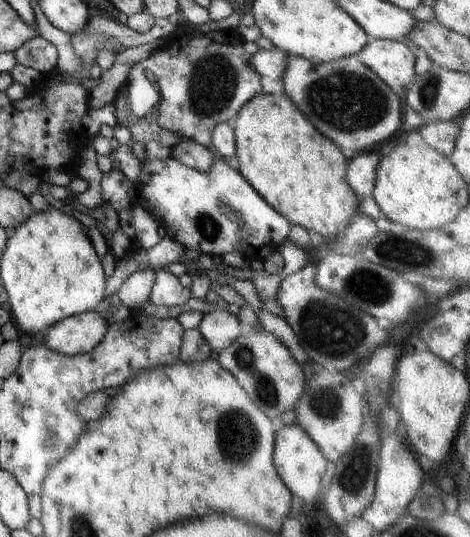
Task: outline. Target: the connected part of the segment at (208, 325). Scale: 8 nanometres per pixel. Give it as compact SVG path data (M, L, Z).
M217 309L205 315L197 328L210 348L222 352L243 333L241 322L226 309Z

